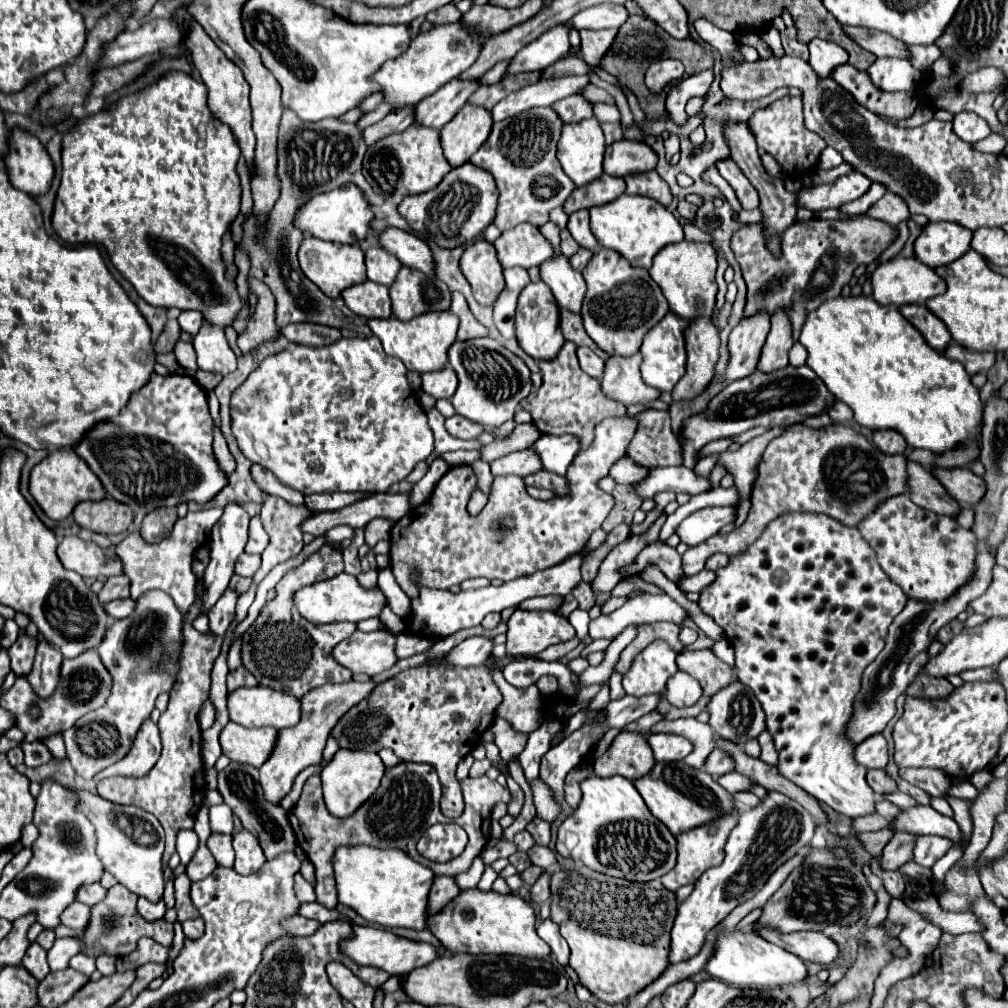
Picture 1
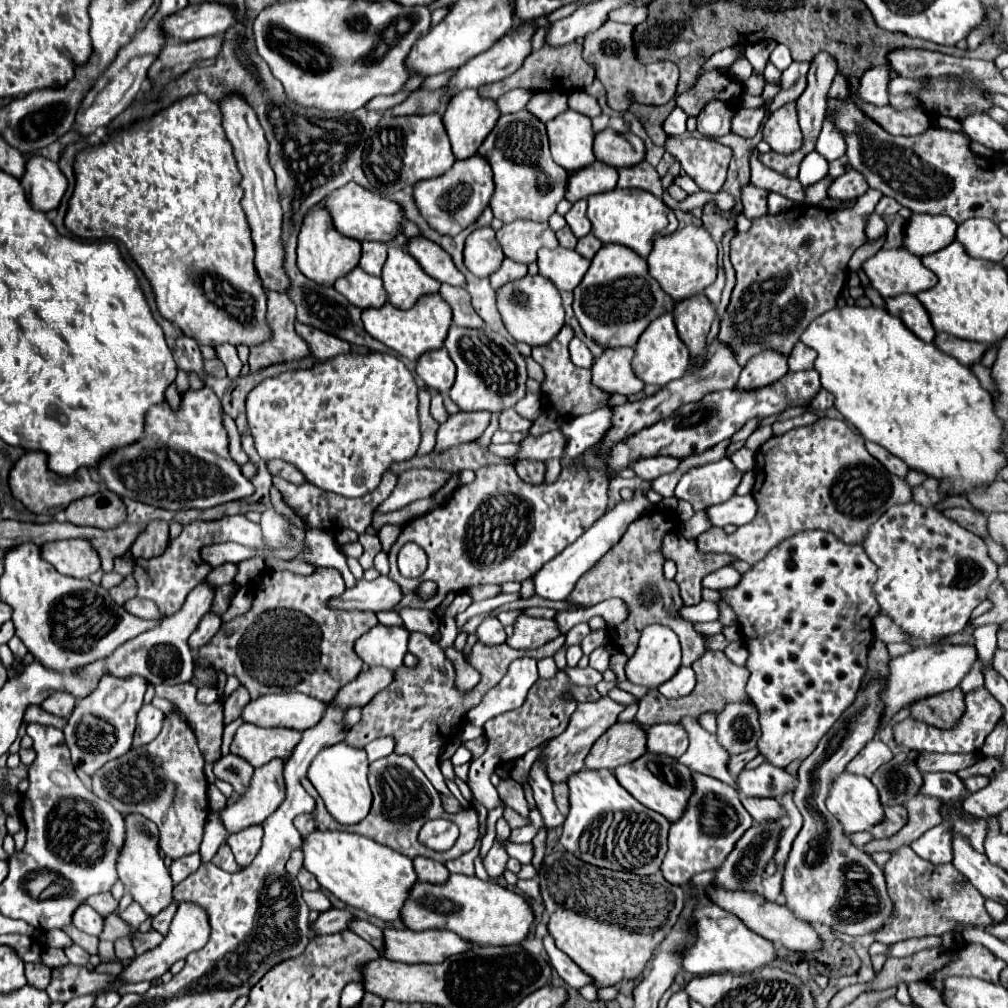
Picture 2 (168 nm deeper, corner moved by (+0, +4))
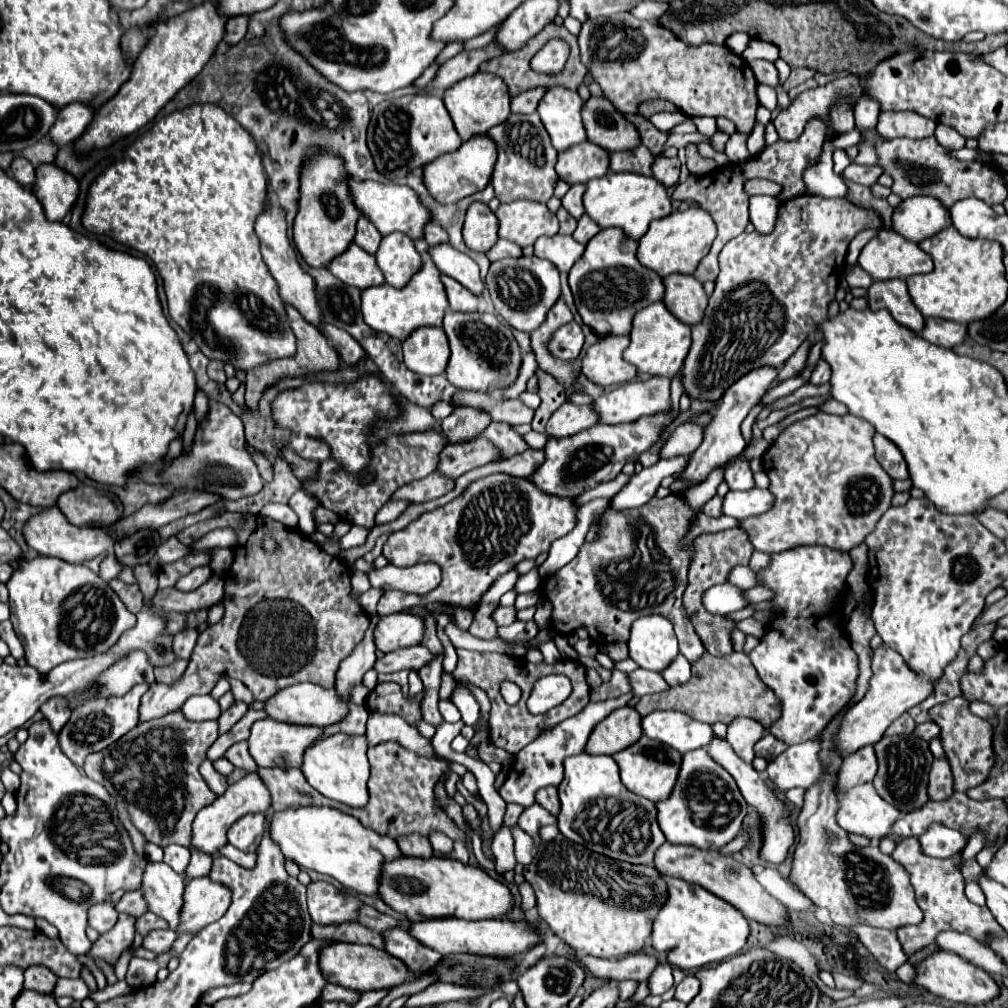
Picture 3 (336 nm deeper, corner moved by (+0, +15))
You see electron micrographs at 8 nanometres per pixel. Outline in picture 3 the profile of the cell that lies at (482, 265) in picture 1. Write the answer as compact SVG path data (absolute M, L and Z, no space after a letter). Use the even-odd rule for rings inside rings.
M471 203L465 213L463 239L473 251L487 253L497 243L497 217L485 203Z

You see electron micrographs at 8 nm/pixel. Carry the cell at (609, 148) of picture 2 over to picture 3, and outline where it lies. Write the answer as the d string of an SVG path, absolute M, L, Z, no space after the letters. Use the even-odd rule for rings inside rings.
M589 97L583 105L583 125L587 131L587 139L595 145L615 151L635 149L639 141L639 133L633 123L629 123L607 97Z

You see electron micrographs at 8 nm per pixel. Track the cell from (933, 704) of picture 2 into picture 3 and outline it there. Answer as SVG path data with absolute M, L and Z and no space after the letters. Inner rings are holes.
M955 697L951 701L939 703L929 711L931 719L941 729L941 743L945 749L945 757L951 763L951 771L955 777L955 791L967 791L973 785L983 783L995 765L995 755L991 749L991 733L993 727L989 721L979 719L969 711L969 703L963 697Z

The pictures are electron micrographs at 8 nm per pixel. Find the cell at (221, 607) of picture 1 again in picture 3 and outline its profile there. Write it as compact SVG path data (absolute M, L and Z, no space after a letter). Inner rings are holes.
M185 629L173 637L173 653L177 659L189 659L197 643L197 629Z

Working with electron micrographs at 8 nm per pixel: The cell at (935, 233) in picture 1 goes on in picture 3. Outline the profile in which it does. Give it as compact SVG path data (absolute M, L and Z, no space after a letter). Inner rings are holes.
M927 195L903 199L893 211L893 229L909 241L923 241L949 227L949 211L941 201Z

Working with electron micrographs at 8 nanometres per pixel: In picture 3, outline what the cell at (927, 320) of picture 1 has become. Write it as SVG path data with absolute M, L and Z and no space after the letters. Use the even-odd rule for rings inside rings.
M903 279L871 283L871 287L867 289L867 297L869 297L871 311L887 309L899 325L911 329L913 333L919 333L923 329L925 317L913 305L909 291L907 291L907 283Z

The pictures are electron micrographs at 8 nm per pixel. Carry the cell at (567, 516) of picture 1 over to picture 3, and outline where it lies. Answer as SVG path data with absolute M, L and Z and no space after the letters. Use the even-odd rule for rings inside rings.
M503 473L489 475L481 481L471 483L471 487L451 503L437 507L435 511L423 513L417 521L409 523L403 531L397 531L389 537L389 541L383 547L383 555L389 563L397 567L409 567L423 561L439 563L443 569L443 581L437 589L433 589L427 595L392 593L386 591L377 603L377 615L393 615L401 611L409 611L413 607L425 607L431 603L443 603L453 609L475 609L481 603L481 595L493 585L493 581L511 571L519 561L523 559L535 559L539 553L549 551L551 543L565 533L569 533L575 527L575 501L573 499L561 499L553 495L541 493L529 479L519 479Z

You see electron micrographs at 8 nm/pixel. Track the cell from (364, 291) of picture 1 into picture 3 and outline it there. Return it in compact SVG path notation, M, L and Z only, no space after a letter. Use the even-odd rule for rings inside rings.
M351 243L345 253L337 255L329 263L329 271L345 285L351 285L357 289L367 289L373 285L381 285L385 281L383 273L375 263L375 257L359 249L359 245L355 243Z

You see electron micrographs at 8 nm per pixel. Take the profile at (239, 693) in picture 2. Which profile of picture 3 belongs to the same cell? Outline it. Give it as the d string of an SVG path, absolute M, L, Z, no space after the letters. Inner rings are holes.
M235 701L235 705L231 709L223 711L221 717L219 717L219 735L227 733L245 713L247 713L247 705L241 703L241 701Z

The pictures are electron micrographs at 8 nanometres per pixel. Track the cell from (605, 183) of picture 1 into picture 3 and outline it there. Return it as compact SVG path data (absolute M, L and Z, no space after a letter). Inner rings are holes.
M583 141L583 145L573 145L559 153L555 169L569 185L587 183L609 173L609 153L591 141Z

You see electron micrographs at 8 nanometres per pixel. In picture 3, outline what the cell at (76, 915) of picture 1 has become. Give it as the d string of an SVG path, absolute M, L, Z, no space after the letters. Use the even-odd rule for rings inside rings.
M109 901L99 903L99 905L93 905L93 907L89 909L89 925L91 925L95 931L99 931L99 933L109 931L109 929L115 925L117 917L119 917L119 913L115 911L113 903L109 903Z

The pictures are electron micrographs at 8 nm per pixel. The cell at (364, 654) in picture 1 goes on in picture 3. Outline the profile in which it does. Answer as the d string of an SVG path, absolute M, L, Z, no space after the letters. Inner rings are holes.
M395 613L381 617L375 627L375 645L383 653L419 645L423 641L425 621L413 613Z

